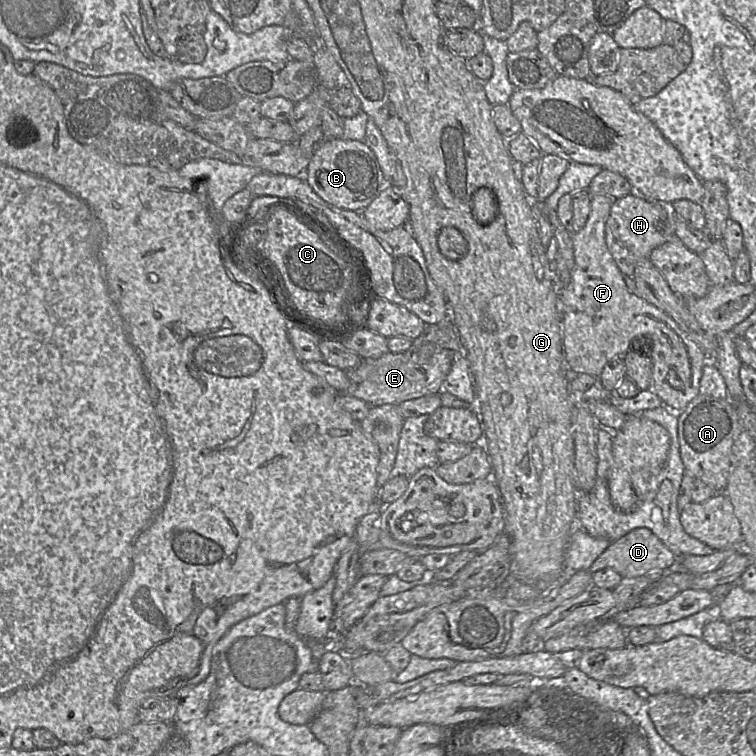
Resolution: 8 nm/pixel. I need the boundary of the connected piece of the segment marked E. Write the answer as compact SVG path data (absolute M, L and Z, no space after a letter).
M450 319L436 325L427 325L408 350L400 353L389 351L378 358L363 358L356 367L345 370L350 385L344 393L364 400L371 406L400 404L406 400L439 393L460 346L459 335Z

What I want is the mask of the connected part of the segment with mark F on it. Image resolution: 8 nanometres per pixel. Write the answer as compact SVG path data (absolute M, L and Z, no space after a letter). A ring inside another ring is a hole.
M591 194L591 210L585 226L572 234L575 265L570 282L560 291L563 351L565 363L574 372L599 377L604 366L614 358L623 357L636 338L651 341L652 386L663 405L676 413L681 412L699 393L703 367L708 361L704 349L684 332L677 322L656 306L630 292L624 275L611 255L605 239L605 226L614 198Z

